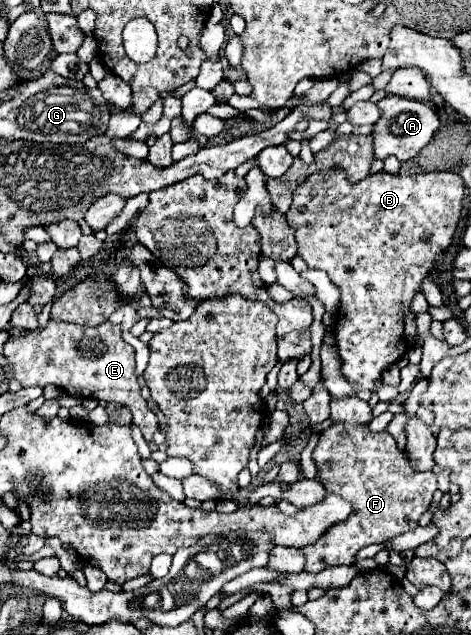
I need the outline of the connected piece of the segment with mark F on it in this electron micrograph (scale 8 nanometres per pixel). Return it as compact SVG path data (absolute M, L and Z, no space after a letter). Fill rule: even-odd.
M341 398L331 402L331 426L321 432L319 442L313 450L313 460L317 464L317 480L325 486L327 494L339 494L347 502L353 504L353 514L345 522L337 522L337 526L331 526L317 542L307 544L303 550L305 554L305 566L303 570L309 574L317 574L325 570L327 566L339 566L339 564L353 564L357 552L363 546L379 544L389 538L395 538L407 530L413 530L421 518L423 512L431 506L433 494L437 490L437 480L433 472L415 472L409 466L409 460L397 450L393 436L387 432L374 433L369 430L369 422L373 420L371 406L359 398Z

